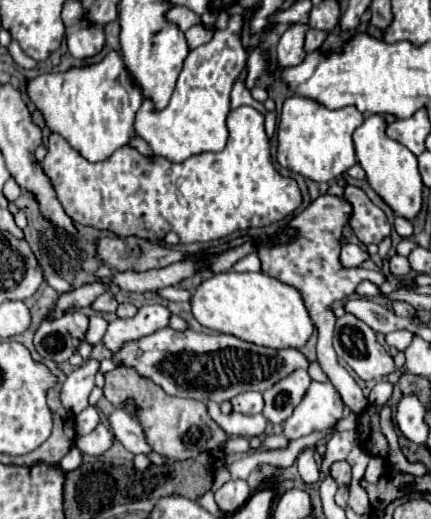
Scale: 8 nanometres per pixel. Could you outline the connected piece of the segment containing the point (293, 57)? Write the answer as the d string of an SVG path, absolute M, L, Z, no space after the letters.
M293 25L291 29L287 29L277 45L277 67L279 69L289 69L289 67L297 67L303 63L303 59L307 57L307 53L303 51L303 39L305 39L305 25Z

